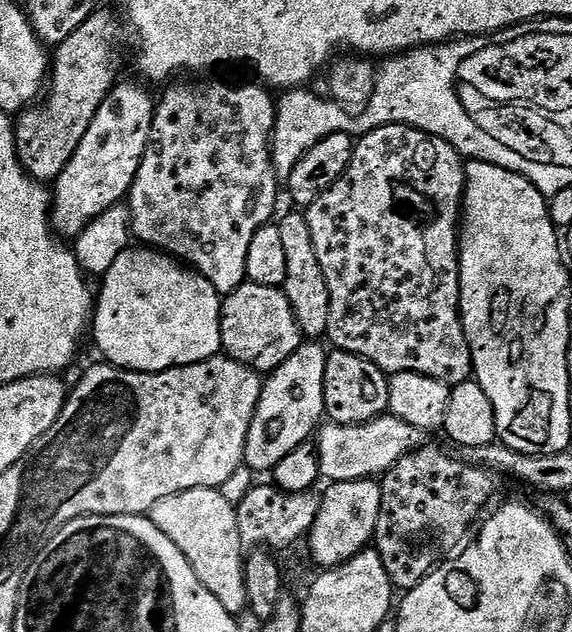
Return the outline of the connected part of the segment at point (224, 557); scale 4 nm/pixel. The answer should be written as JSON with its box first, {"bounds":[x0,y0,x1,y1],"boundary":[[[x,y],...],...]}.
{"bounds":[150,488,249,616],"boundary":[[[194,488],[166,496],[166,500],[158,500],[158,504],[154,504],[150,517],[162,533],[174,540],[178,552],[182,552],[190,568],[194,568],[194,576],[210,588],[226,612],[240,616],[249,609],[244,575],[246,547],[238,532],[236,506],[226,500],[220,490]]]}

